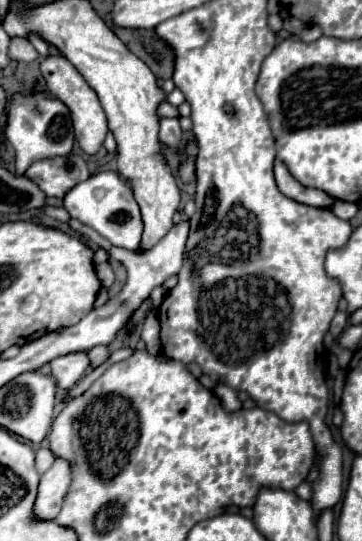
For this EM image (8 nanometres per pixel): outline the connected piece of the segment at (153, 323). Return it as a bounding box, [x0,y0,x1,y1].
[141,311,161,355]

